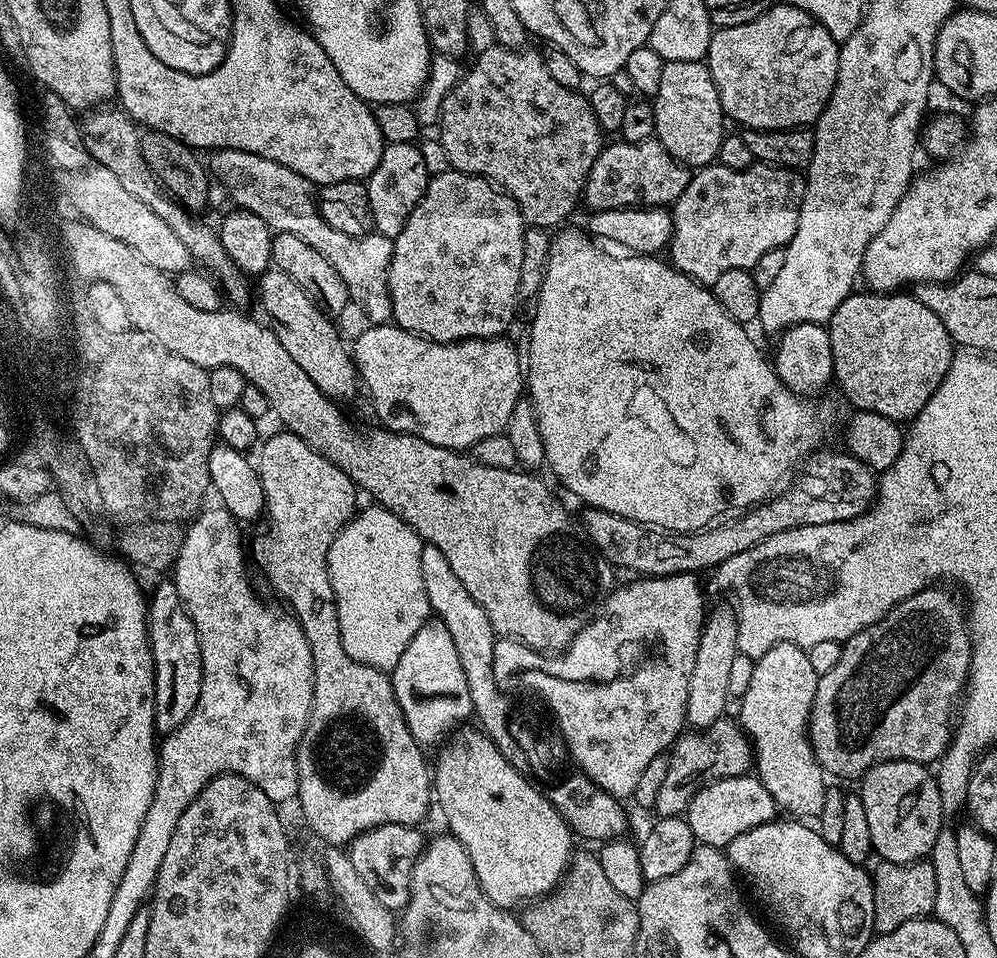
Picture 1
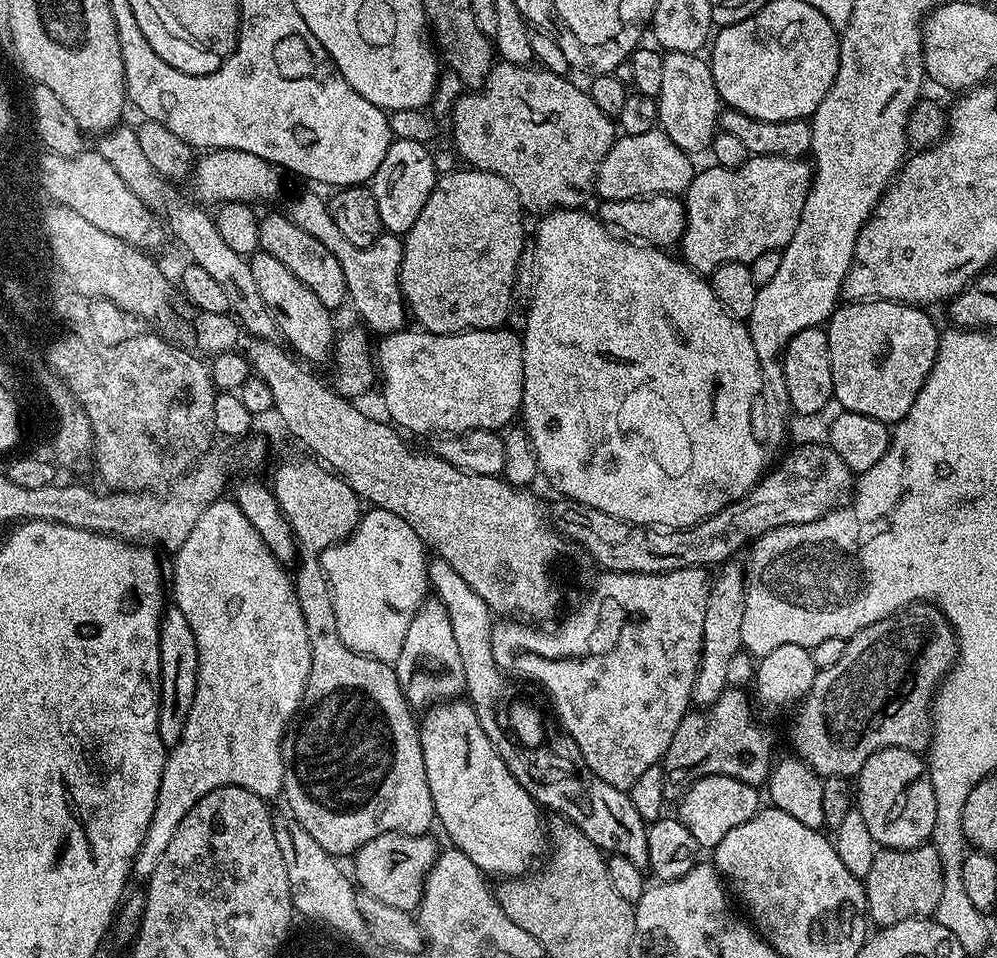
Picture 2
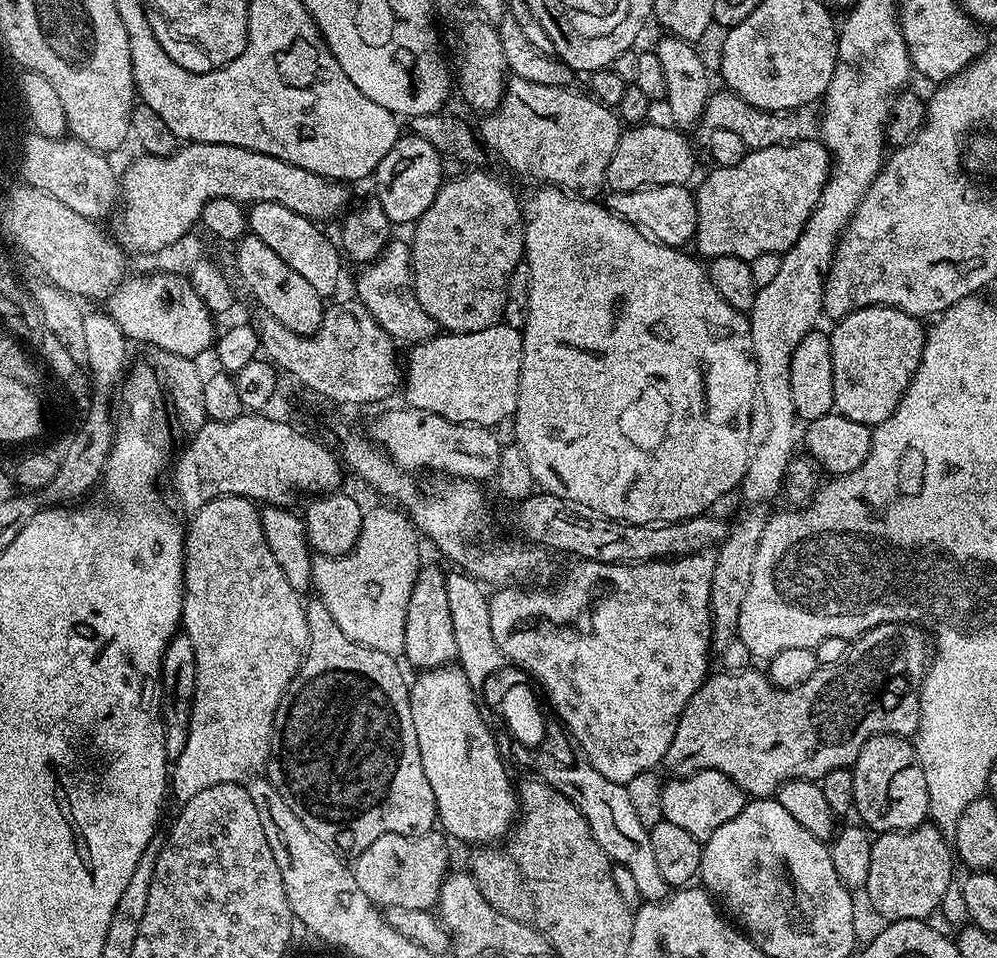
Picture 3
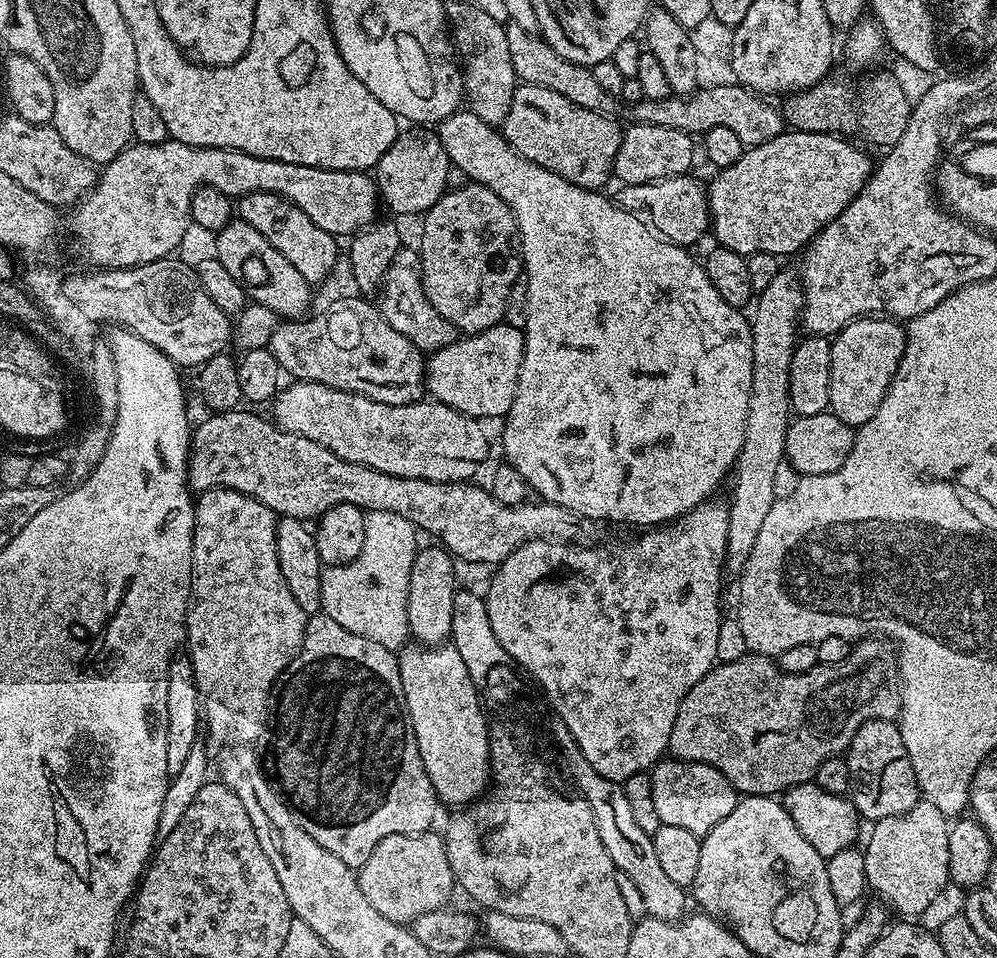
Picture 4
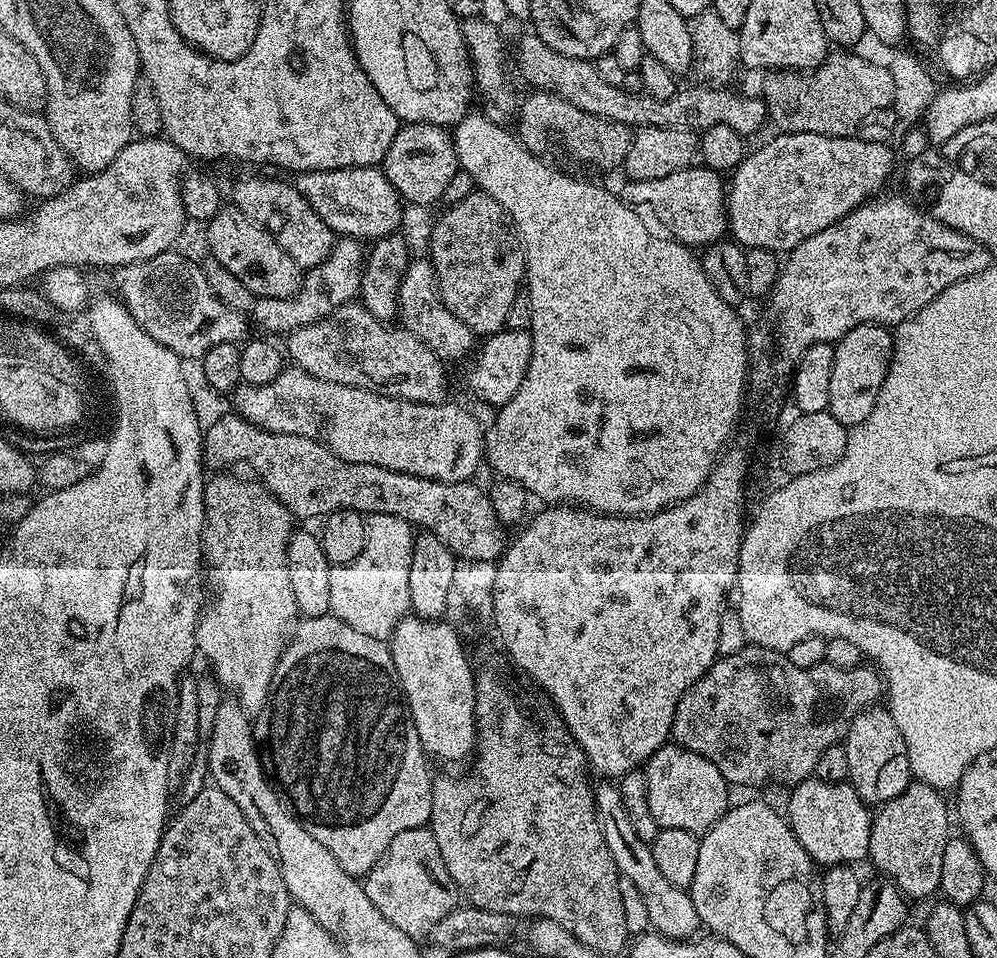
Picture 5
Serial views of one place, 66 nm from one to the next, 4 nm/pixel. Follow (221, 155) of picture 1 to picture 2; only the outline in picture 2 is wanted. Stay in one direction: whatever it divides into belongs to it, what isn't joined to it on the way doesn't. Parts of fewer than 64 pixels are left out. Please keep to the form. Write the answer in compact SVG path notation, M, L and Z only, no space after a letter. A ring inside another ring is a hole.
M304 192L286 209L286 215L298 227L306 230L306 234L314 234L334 258L338 258L338 266L342 266L342 274L346 274L348 300L356 307L361 316L363 327L369 333L388 336L392 332L405 331L409 323L408 305L404 303L404 295L400 289L400 263L404 257L404 241L399 236L382 234L374 243L365 248L354 246L349 242L342 230L333 222L328 212L328 205L316 192Z

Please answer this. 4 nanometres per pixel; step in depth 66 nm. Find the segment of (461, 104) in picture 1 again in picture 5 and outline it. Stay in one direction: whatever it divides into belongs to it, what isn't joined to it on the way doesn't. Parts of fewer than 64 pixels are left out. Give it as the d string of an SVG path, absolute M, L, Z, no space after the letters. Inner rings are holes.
M532 90L527 94L529 96L525 100L523 97L518 104L518 139L525 148L537 154L544 154L551 140L560 139L565 150L574 159L581 160L592 168L619 169L623 165L626 150L630 150L634 135L633 129L627 124L598 118L598 114L586 114L586 110L578 110L578 106L570 106L570 102L549 92Z

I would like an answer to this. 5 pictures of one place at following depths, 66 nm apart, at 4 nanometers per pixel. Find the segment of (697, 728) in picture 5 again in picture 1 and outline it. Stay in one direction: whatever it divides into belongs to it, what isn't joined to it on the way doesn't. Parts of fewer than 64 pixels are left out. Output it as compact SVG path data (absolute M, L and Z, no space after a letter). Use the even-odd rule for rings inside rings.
M944 586L923 588L922 591L916 592L910 598L903 600L898 606L890 609L878 622L863 625L858 634L854 634L848 640L843 641L842 658L838 658L837 664L820 678L818 690L814 694L812 713L808 719L808 737L812 743L812 749L829 777L841 776L844 780L850 779L851 776L860 778L863 777L865 772L869 772L874 765L887 760L909 760L925 766L932 766L947 752L948 745L952 743L954 735L954 709L965 691L968 683L968 671L972 665L972 633L970 631L970 621L966 615L966 608L961 597L959 600L954 593L947 592L947 590L952 591ZM725 718L714 722L714 726L696 731L688 730L681 734L667 753L666 779L658 790L657 817L684 816L694 794L713 780L747 776L754 768L752 741L735 719Z

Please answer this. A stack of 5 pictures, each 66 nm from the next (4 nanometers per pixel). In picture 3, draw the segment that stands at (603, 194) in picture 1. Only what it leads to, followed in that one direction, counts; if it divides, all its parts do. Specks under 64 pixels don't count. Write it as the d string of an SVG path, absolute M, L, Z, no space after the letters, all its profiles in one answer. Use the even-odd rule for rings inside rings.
M645 122L621 131L620 141L614 150L614 158L610 158L610 166L606 170L606 184L611 191L629 192L630 190L642 190L654 186L666 186L667 184L689 183L688 179L696 172L696 156L692 153L692 144L683 136L681 129L676 126L664 124L652 124Z

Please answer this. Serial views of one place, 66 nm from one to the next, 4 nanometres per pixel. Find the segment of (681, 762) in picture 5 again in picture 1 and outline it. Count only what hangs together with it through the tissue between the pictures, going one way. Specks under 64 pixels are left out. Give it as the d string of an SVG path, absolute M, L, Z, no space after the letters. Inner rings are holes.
M735 776L713 780L694 794L686 813L686 819L694 838L701 845L709 848L727 849L738 834L746 834L746 830L754 830L754 826L762 826L766 822L777 819L778 809L770 790L762 786L759 776Z

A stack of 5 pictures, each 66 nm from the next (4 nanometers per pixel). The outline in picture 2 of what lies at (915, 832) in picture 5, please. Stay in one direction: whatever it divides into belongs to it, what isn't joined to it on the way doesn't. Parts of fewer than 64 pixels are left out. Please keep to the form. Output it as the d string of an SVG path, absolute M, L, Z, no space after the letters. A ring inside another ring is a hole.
M931 843L919 848L880 848L870 865L870 874L863 877L867 919L882 929L898 922L931 917L942 895L943 877L942 858L938 858L938 850Z

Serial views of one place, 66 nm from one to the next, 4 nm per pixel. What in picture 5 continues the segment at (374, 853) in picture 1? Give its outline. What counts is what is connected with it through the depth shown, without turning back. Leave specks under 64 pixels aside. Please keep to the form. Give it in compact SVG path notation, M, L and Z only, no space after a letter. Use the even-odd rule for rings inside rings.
M428 826L398 833L384 851L384 859L370 869L362 883L366 898L378 906L382 918L394 922L398 930L409 934L431 933L432 928L438 926L438 922L453 912L462 900L462 893L450 878L450 870L446 870L438 842Z

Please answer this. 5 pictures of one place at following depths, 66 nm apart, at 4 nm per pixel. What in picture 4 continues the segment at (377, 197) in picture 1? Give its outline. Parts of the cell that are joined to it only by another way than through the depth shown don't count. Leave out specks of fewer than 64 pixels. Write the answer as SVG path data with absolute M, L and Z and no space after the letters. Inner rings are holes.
M416 126L413 132L401 131L396 141L382 154L376 163L374 179L379 199L392 212L400 216L416 216L426 213L448 188L449 162L446 150L442 150L442 142L435 131L424 126Z

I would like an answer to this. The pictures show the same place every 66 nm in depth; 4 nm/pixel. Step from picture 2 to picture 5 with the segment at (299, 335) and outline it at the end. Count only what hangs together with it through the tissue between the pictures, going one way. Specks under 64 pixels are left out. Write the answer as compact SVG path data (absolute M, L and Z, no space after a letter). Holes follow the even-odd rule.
M235 206L221 207L217 216L207 221L206 248L212 251L209 252L211 259L222 262L222 266L226 266L226 270L230 270L230 274L234 274L234 278L238 278L242 286L246 286L246 290L253 292L256 297L286 299L295 296L300 289L302 270L296 265L294 258L290 258L290 254L286 254L286 250L282 250L282 246L278 246L278 242L274 242L274 238L270 238L266 230L262 230L262 226L250 222L250 218L246 218L246 214L242 214L242 210Z

